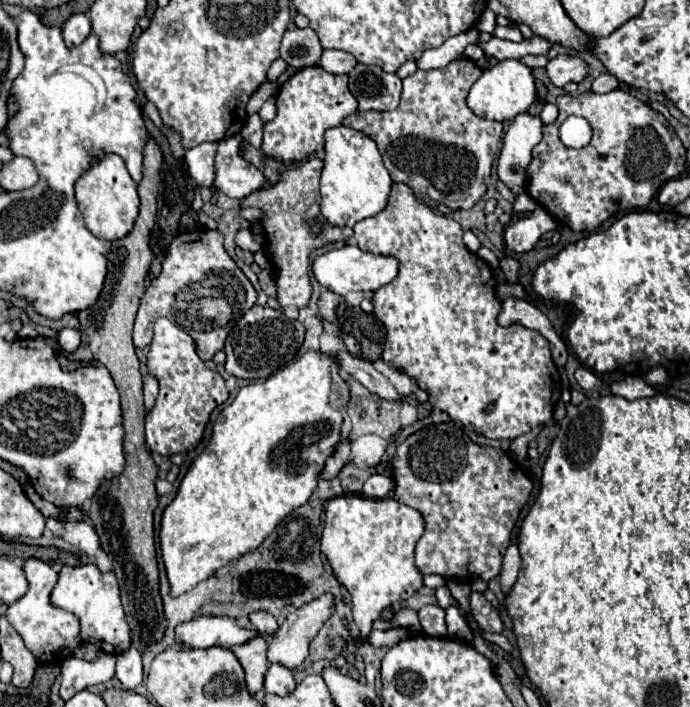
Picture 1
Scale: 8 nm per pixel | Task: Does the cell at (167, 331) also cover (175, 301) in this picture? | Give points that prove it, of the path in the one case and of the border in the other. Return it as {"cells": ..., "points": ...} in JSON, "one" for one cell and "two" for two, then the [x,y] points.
{"cells":"two","points":[[149,346],[153,340],[155,323],[161,317],[166,317],[168,320],[175,322],[186,334],[193,338],[196,352],[205,363]]}

